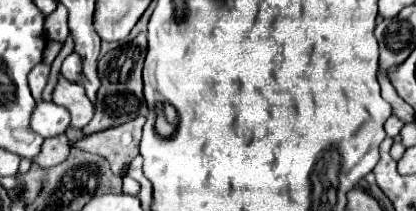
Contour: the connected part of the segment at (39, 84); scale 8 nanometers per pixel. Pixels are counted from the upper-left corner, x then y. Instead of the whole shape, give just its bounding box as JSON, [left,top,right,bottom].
[29,63,49,101]

